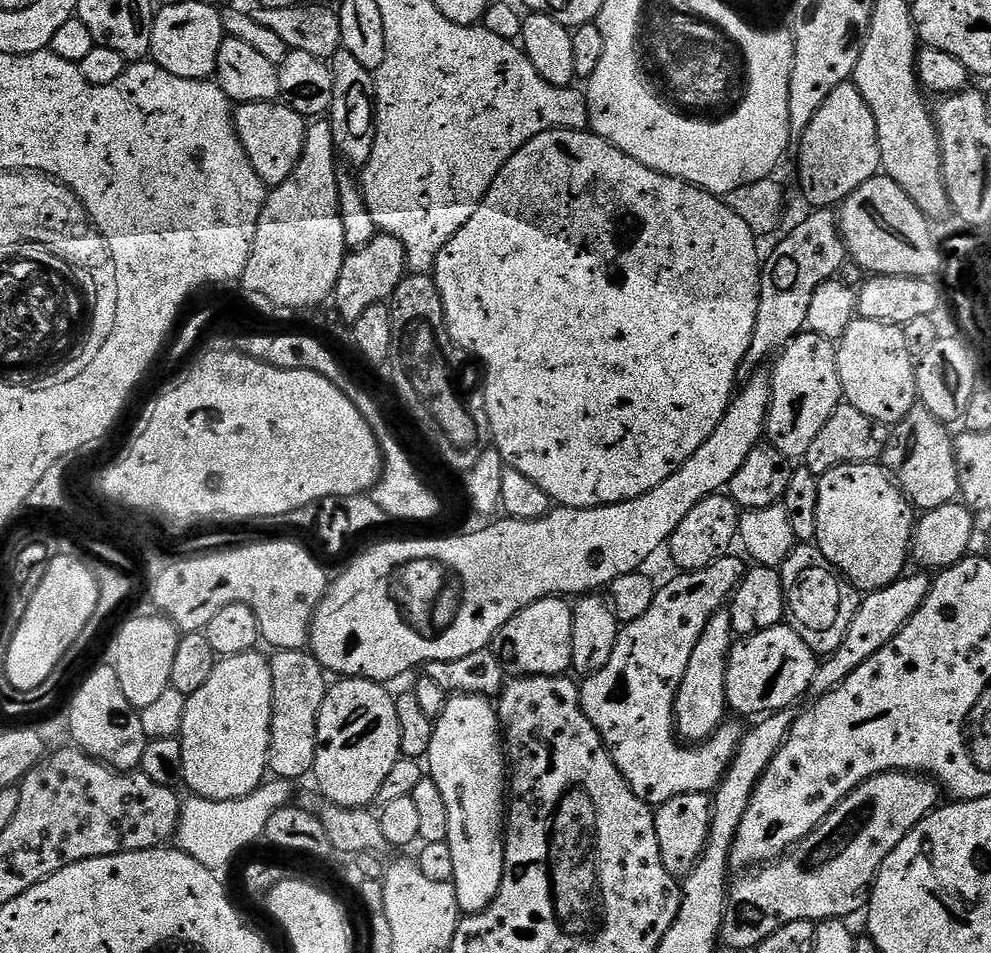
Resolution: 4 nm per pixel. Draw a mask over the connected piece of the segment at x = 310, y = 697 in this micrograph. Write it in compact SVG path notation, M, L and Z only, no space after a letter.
M308 650L277 651L268 661L272 675L272 721L270 722L270 750L268 766L273 777L299 782L312 772L316 761L316 739L318 738L318 714L330 687L324 667Z

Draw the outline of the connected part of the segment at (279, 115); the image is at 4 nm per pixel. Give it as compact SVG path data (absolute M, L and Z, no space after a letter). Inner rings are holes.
M254 102L242 104L235 109L234 119L236 133L265 186L275 186L286 182L298 166L298 162L304 153L304 143L308 133L308 124L305 117L299 116L292 108L283 102Z

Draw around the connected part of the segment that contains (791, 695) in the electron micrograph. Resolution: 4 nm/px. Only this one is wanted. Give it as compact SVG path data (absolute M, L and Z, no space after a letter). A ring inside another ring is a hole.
M784 622L737 639L732 645L732 653L728 655L726 670L729 709L740 716L760 718L793 707L799 696L809 695L817 663L816 653Z

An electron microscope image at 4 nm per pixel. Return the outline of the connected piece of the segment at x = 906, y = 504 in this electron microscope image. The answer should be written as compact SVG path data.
M849 462L830 469L819 477L816 547L822 550L828 563L861 593L876 592L905 575L904 563L910 560L910 549L914 535L913 505L900 491L891 475L879 463L856 464Z

